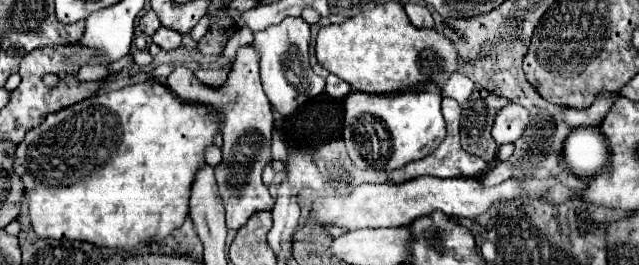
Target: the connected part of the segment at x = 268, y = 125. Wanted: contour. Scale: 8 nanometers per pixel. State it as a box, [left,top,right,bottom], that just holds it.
[167,45,275,229]

